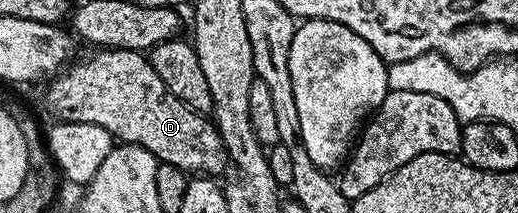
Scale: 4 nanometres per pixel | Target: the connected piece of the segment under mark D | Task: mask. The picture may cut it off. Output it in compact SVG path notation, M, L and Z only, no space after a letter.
M99 48L91 53L95 54L81 59L80 62L72 61L66 69L46 83L47 106L56 114L54 117L58 121L97 124L97 128L105 128L105 132L109 132L112 139L145 148L160 162L173 164L173 168L195 176L219 176L228 169L227 152L223 149L214 121L177 100L177 96L173 96L173 92L165 88L165 80L161 80L161 76L153 72L153 64L146 53L106 48Z

